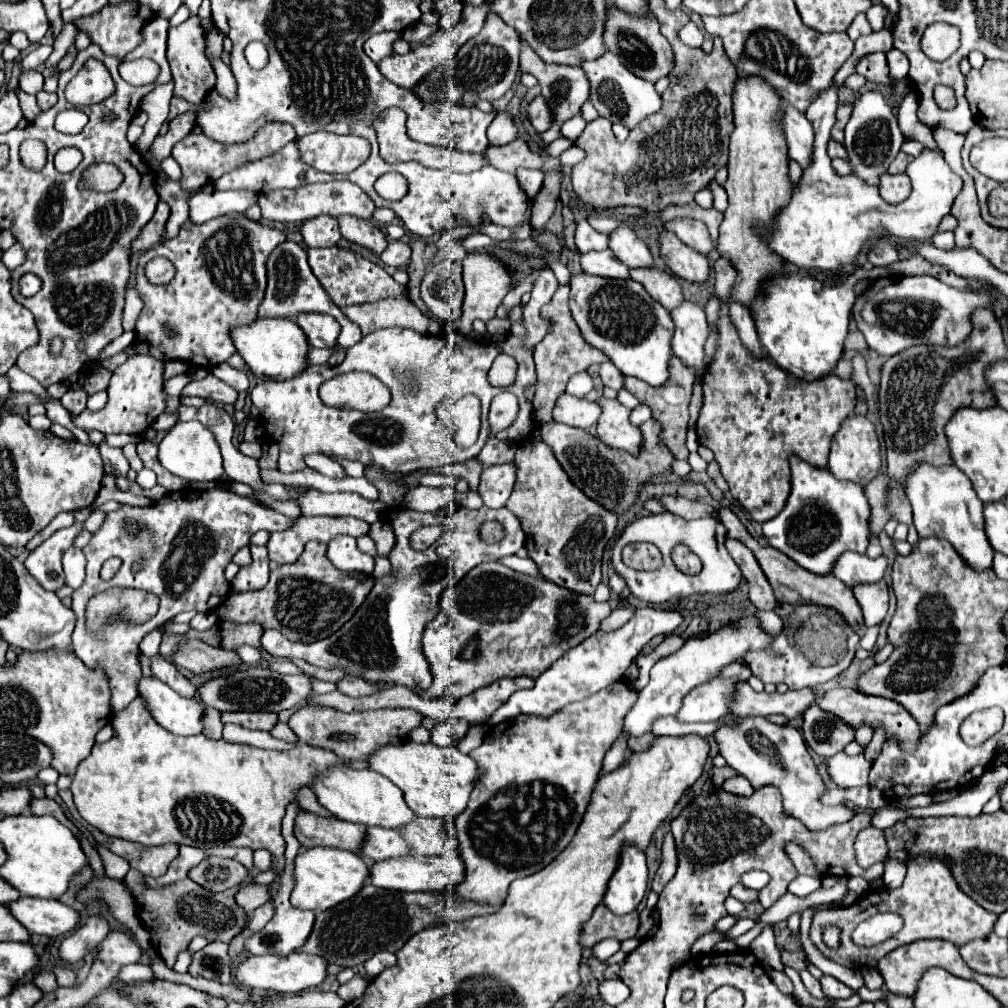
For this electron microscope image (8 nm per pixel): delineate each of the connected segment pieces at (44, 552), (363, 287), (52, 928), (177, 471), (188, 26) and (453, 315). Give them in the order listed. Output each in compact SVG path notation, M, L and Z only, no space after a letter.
M77 510L75 512L75 524L71 528L57 530L51 538L47 538L39 548L35 548L27 560L25 568L29 574L45 588L45 590L57 590L65 586L65 576L61 568L61 556L65 550L69 550L77 538L79 532L83 532L83 524L89 518L89 510Z
M309 248L307 254L309 254L309 264L313 268L313 274L319 278L319 282L323 284L323 288L339 308L351 304L375 302L387 296L399 296L405 290L381 266L357 256L355 252L343 248Z
M21 896L7 908L31 934L61 936L73 932L81 920L77 910L61 904L59 900L39 900Z
M177 422L159 444L159 460L171 474L189 482L219 480L225 476L219 444L201 422Z
M193 16L187 18L183 24L169 28L167 38L167 62L173 76L173 96L189 100L189 102L203 102L205 96L215 88L215 72L205 58L205 32L201 26L201 18Z
M443 262L427 270L421 282L421 298L435 318L443 322L457 322L457 318L461 318L465 298L461 262Z

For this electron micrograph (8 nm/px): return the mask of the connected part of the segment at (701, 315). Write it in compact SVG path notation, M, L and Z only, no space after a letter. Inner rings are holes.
M683 302L679 308L671 312L675 322L675 336L673 336L673 352L685 366L697 370L701 376L705 374L705 342L709 338L709 324L705 310L697 304Z

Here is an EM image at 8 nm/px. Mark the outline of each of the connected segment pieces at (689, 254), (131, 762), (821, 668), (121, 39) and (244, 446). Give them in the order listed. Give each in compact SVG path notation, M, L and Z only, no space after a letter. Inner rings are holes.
M663 232L659 238L661 256L667 266L683 280L689 282L705 282L709 276L709 258L699 254L697 250L683 244L673 232Z
M137 696L125 710L121 710L121 714L115 714L113 716L113 738L109 742L103 742L103 744L95 744L91 754L77 766L77 772L73 776L73 800L75 800L75 806L79 810L79 814L95 828L99 828L101 832L109 834L109 836L115 836L115 838L123 838L123 840L131 840L131 842L139 842L143 846L161 846L161 844L167 844L167 842L175 842L175 844L185 844L185 846L197 846L201 850L209 850L209 848L215 848L219 844L225 844L225 846L247 846L251 850L257 850L257 848L267 848L269 846L285 846L283 844L283 836L281 836L281 820L285 816L285 806L295 800L295 794L297 790L303 786L303 784L313 784L313 778L315 776L321 776L321 772L325 774L329 768L333 766L347 766L347 768L369 768L369 762L365 760L357 760L357 762L343 762L341 758L337 758L333 752L329 750L321 750L321 748L313 748L309 744L299 744L295 746L295 750L283 750L283 752L275 752L275 750L261 750L261 748L255 748L255 746L247 746L247 744L231 744L231 742L225 742L225 740L211 740L203 734L199 736L189 736L189 738L183 738L183 736L175 736L171 732L167 732L163 726L157 724L157 720L149 714L147 706L145 706L145 698Z
M795 606L795 612L783 620L785 632L779 634L773 644L759 652L749 652L743 662L747 662L761 682L787 684L789 690L801 690L809 686L823 684L839 676L851 662L855 646L859 642L857 632L853 632L847 622L831 608L823 606ZM849 638L849 650L847 650Z
M125 2L119 6L105 6L93 16L79 18L75 26L91 36L91 42L99 44L103 52L123 58L141 42L141 28L151 18L137 14L139 2Z
M241 442L241 444L239 444L239 450L241 450L245 456L255 458L255 460L259 460L259 456L261 456L261 444L259 444L259 442Z

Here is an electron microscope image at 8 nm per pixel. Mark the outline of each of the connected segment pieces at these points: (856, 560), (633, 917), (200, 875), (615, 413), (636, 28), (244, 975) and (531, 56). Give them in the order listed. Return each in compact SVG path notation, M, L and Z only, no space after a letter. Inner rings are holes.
M845 552L835 562L833 576L843 580L847 586L853 586L855 580L857 584L871 584L871 582L879 582L885 570L887 570L887 556L869 558L865 554Z
M599 904L593 912L593 918L583 926L581 942L583 942L583 946L595 946L597 942L601 942L605 938L627 940L627 938L635 936L637 926L639 926L639 914L637 912L617 916L607 906Z
M207 856L201 864L189 870L189 878L211 892L223 892L249 878L245 866L221 856Z
M599 398L597 404L603 406L603 414L597 422L599 440L611 448L621 448L627 450L629 454L637 454L641 430L629 422L631 410L625 408L619 400Z
M609 6L607 26L605 26L605 44L607 48L621 58L621 62L639 78L657 82L659 78L667 76L675 64L673 50L667 38L659 32L659 22L655 18L633 18L631 14L621 12L615 6Z
M293 952L291 956L251 956L245 958L243 962L237 964L235 972L235 982L243 986L251 986L255 990L269 990L269 992L279 992L279 994L297 994L309 988L315 988L323 984L327 978L327 966L329 962L321 956L311 956L303 952ZM257 984L267 984L267 986L257 986Z
M523 42L521 48L521 72L533 74L539 84L541 84L541 96L547 100L553 116L555 116L555 124L551 130L543 132L543 142L549 144L555 138L559 138L559 128L565 120L569 120L571 116L579 114L581 106L589 100L589 80L585 78L585 72L581 70L581 66L561 66L561 64L545 64L541 62L541 58L537 58L537 54Z

